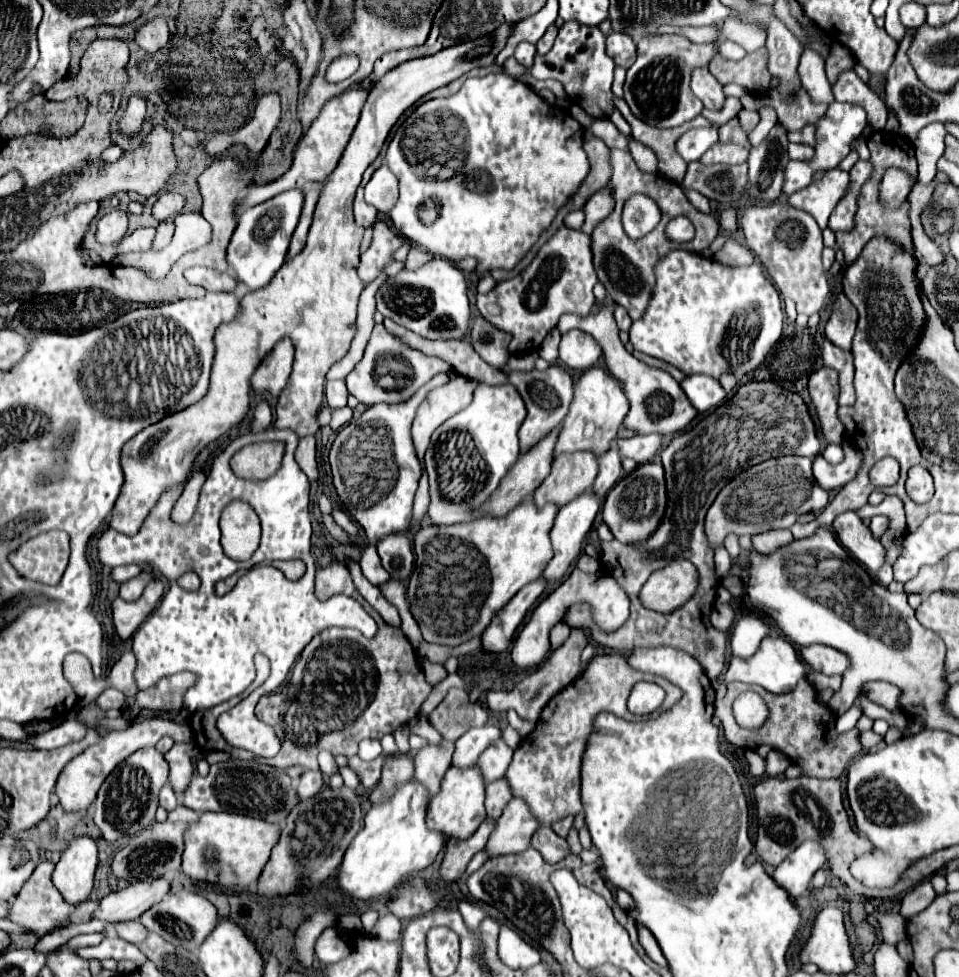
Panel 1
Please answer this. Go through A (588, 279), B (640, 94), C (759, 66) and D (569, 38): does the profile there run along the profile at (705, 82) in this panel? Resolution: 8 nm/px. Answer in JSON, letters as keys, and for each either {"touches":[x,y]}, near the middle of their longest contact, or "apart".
{"A":"apart","B":{"touches":[690,87]},"C":{"touches":[714,76]},"D":"apart"}

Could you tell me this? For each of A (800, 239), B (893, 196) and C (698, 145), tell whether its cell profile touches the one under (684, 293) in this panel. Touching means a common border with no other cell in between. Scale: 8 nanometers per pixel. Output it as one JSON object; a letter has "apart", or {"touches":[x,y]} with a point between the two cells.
{"A":{"touches":[771,279]},"B":"apart","C":"apart"}

